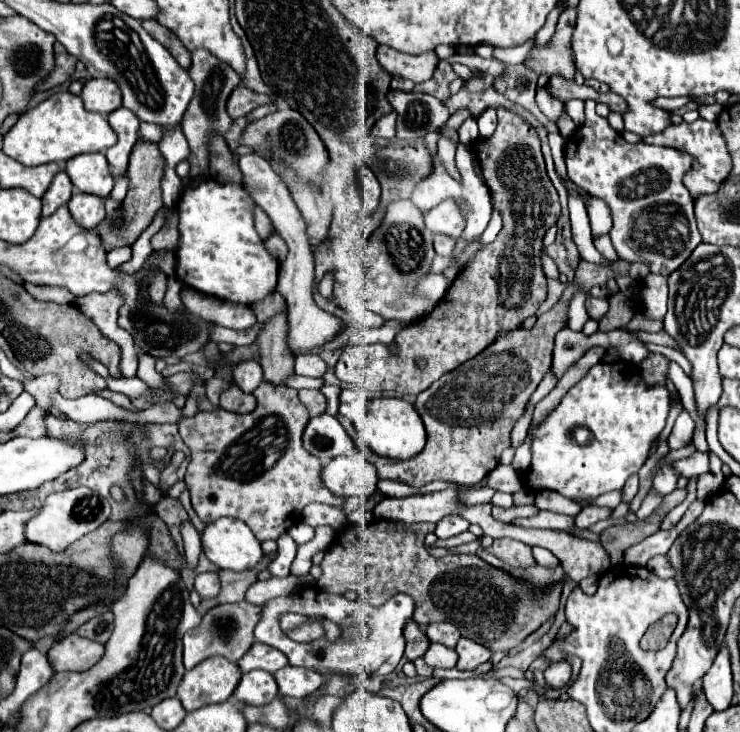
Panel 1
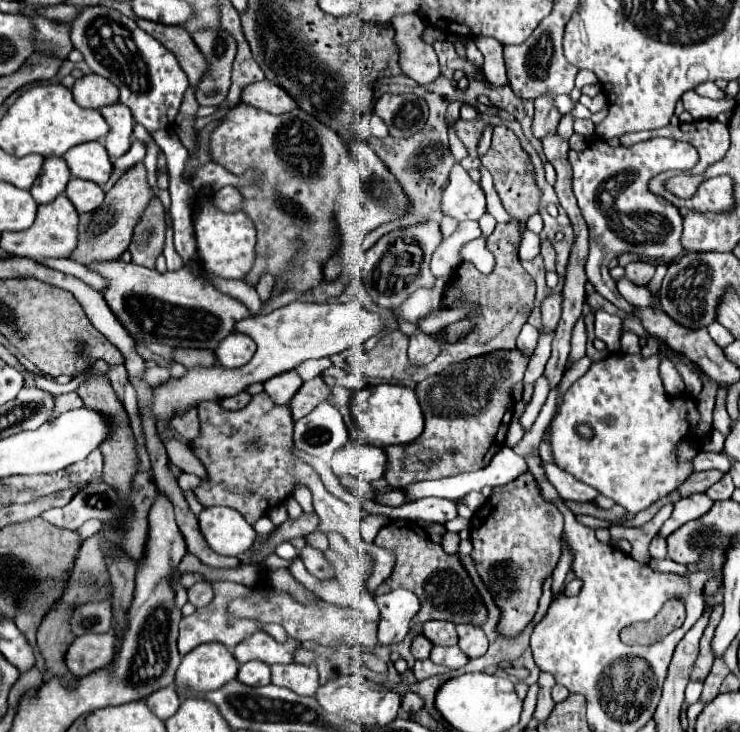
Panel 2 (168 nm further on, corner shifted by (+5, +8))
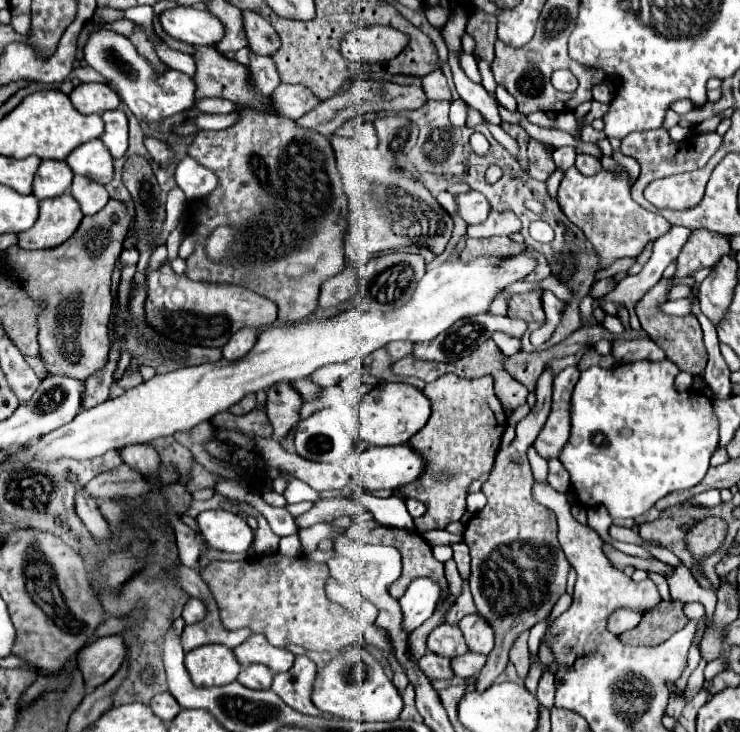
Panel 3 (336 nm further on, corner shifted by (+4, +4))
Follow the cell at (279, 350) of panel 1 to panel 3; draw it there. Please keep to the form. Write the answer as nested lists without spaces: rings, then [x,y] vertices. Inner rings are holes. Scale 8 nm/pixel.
[[[280,382],[268,390],[266,412],[274,426],[276,440],[284,438],[284,434],[288,434],[288,430],[296,426],[296,422],[300,420],[298,418],[300,406],[302,406],[302,396],[292,384]]]

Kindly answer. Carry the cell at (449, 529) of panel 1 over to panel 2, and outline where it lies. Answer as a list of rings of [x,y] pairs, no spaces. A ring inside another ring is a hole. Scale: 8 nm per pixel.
[[[421,498],[417,502],[409,502],[397,508],[387,508],[381,504],[373,504],[371,500],[363,500],[363,508],[367,514],[385,514],[393,520],[403,518],[403,520],[425,520],[445,524],[457,516],[455,502],[443,498]]]

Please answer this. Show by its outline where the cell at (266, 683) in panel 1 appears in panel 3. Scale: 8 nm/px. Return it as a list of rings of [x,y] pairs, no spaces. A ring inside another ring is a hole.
[[[248,666],[248,668],[242,668],[238,682],[254,690],[268,690],[272,684],[272,678],[274,674],[266,666]]]

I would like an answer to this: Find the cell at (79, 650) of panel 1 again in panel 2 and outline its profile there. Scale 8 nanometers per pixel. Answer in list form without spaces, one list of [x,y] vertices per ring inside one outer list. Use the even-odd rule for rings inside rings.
[[[85,634],[75,638],[67,652],[67,668],[75,676],[85,676],[95,670],[103,670],[115,656],[115,636],[107,634]]]

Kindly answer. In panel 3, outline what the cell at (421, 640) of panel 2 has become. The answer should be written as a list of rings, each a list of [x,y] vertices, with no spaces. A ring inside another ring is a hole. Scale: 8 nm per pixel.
[[[426,652],[420,660],[418,660],[420,670],[428,676],[428,678],[452,678],[452,668],[450,668],[450,658]]]

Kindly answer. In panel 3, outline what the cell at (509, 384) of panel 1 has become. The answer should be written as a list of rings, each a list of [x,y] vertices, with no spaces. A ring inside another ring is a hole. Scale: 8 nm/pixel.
[[[444,374],[424,386],[422,392],[432,404],[432,416],[408,444],[426,446],[426,468],[416,482],[398,488],[406,498],[416,498],[428,506],[428,514],[414,520],[418,532],[442,530],[450,522],[460,520],[466,512],[466,490],[470,482],[494,466],[506,430],[506,414],[494,396],[492,384],[492,376],[460,378],[456,374]]]

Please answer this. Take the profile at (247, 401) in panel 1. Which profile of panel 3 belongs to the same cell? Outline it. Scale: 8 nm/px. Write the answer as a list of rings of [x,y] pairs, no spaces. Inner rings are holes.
[[[248,394],[248,396],[242,398],[236,406],[232,406],[230,412],[236,414],[236,416],[242,416],[242,414],[248,414],[254,406],[256,406],[256,396],[254,396],[254,394]]]

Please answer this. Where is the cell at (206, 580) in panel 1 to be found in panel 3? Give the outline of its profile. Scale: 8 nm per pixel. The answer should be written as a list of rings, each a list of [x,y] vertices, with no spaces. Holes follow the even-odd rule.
[[[190,598],[184,606],[184,612],[182,612],[182,618],[186,620],[186,624],[200,622],[204,616],[206,616],[206,604],[198,598]]]

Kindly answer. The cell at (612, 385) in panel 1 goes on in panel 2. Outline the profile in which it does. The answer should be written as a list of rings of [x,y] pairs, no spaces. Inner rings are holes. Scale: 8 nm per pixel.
[[[613,354],[601,362],[591,364],[583,378],[579,378],[565,394],[563,406],[551,424],[551,448],[557,466],[573,474],[577,480],[593,486],[599,494],[613,498],[627,512],[637,514],[649,508],[655,500],[677,490],[695,470],[693,460],[679,460],[677,448],[683,440],[701,442],[707,434],[699,428],[701,414],[691,396],[671,398],[665,394],[659,376],[659,354],[643,358],[641,354]]]

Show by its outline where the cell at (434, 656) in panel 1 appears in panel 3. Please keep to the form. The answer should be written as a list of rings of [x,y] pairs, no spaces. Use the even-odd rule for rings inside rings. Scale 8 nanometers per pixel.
[[[466,652],[464,656],[452,658],[452,670],[460,678],[470,678],[470,676],[474,676],[474,674],[478,674],[482,670],[484,662],[486,662],[486,656],[484,654]]]

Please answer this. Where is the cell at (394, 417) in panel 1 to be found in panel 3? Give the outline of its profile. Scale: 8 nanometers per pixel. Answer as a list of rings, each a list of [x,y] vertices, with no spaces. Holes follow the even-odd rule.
[[[380,382],[360,402],[360,438],[370,446],[406,444],[430,418],[428,398],[404,382]]]

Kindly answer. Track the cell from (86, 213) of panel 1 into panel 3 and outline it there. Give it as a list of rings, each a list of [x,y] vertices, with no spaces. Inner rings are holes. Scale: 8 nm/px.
[[[74,176],[70,194],[76,198],[76,202],[80,204],[84,214],[100,212],[106,206],[106,202],[110,200],[110,196],[102,184],[90,182],[90,178],[84,178],[84,176]]]

